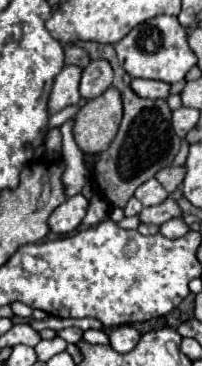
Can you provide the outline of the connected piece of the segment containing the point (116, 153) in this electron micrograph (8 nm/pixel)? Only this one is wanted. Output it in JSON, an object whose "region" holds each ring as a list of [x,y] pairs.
{"region":[[[118,72],[114,76],[114,86],[120,90],[124,100],[124,118],[112,144],[104,152],[100,152],[100,158],[94,166],[94,182],[112,206],[124,208],[140,184],[150,180],[160,168],[172,164],[174,156],[180,150],[180,138],[170,126],[172,110],[168,108],[166,100],[138,98],[138,94],[130,90],[130,86]]]}

